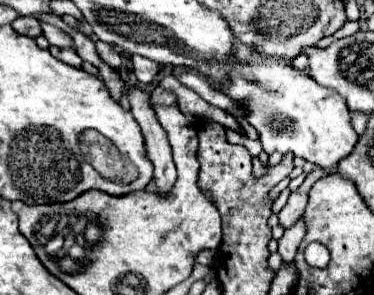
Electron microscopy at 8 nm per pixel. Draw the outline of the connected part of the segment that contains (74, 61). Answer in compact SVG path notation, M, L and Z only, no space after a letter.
M50 46L48 50L52 52L54 58L58 58L58 60L62 60L62 62L74 66L74 68L82 68L82 58L76 54L74 48L58 48L58 46Z

